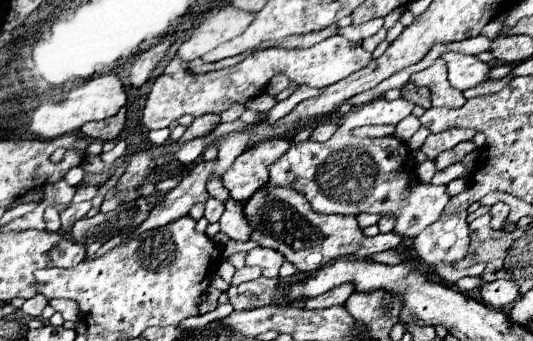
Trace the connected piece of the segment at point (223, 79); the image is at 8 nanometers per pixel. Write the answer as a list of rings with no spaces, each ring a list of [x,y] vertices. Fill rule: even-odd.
[[[342,36],[326,38],[324,42],[320,42],[312,48],[306,48],[306,50],[286,50],[286,48],[258,50],[250,58],[242,60],[236,66],[230,66],[230,68],[218,70],[218,72],[210,72],[210,74],[200,74],[200,76],[188,74],[186,72],[188,64],[180,62],[180,58],[174,58],[164,68],[164,72],[156,78],[156,82],[146,98],[146,106],[142,112],[144,114],[142,124],[148,130],[154,130],[154,128],[170,126],[170,122],[178,120],[182,114],[192,114],[192,116],[200,116],[200,114],[208,114],[208,112],[220,114],[230,104],[234,104],[234,102],[244,104],[246,100],[260,94],[274,74],[286,74],[292,82],[308,84],[312,88],[326,88],[326,86],[350,76],[352,72],[362,70],[364,66],[368,66],[370,60],[372,60],[372,52],[366,52],[362,46],[350,44]]]

